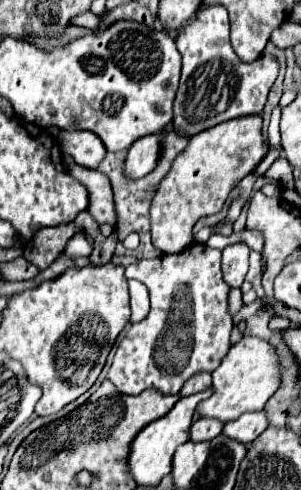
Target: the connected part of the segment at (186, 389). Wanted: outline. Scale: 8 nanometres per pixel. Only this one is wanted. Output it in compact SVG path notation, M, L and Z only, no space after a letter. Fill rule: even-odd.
M199 372L197 376L191 376L191 378L183 384L179 396L189 396L189 394L201 392L201 390L205 390L205 388L209 388L209 386L211 386L211 372Z

